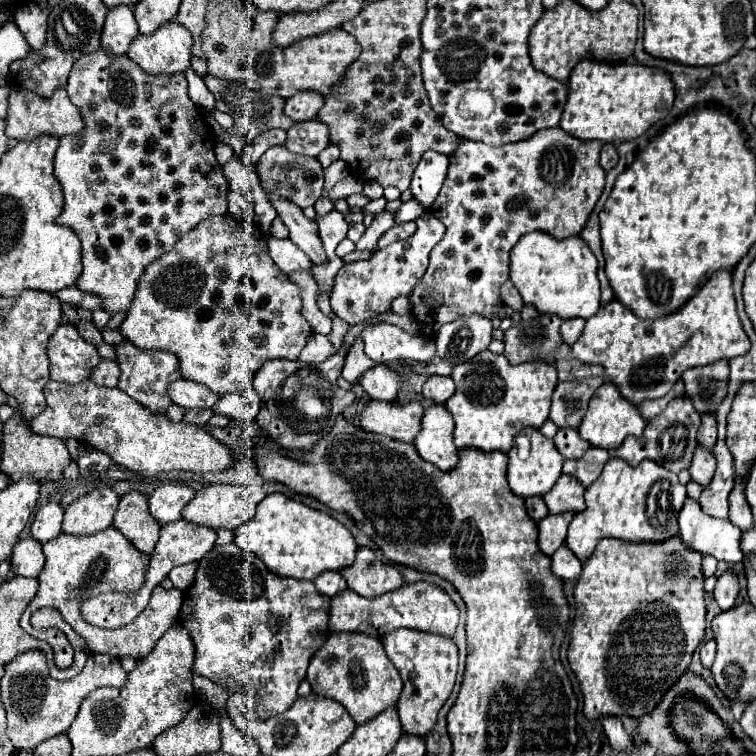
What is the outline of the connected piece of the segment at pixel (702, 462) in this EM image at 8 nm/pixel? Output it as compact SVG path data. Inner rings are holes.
M697 448L691 462L691 480L697 482L701 488L707 488L715 474L715 456L713 452L705 452L703 448Z

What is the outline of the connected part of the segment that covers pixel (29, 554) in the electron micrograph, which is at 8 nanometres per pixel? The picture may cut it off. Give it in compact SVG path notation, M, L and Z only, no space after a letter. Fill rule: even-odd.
M25 538L19 540L13 546L13 554L11 554L11 570L17 576L27 576L27 578L37 578L41 574L45 566L45 558L43 558L43 550L41 544L33 538Z

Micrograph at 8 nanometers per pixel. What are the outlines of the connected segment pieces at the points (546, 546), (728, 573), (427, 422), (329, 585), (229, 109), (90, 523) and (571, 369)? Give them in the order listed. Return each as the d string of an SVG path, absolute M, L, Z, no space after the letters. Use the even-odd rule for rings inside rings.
M565 512L561 516L545 516L545 520L541 520L537 526L539 526L539 550L547 556L551 556L567 538L567 528L569 528L569 522L573 520L573 514Z
M733 564L733 566L725 568L725 572L717 578L713 596L715 596L717 604L721 606L721 610L729 610L729 608L735 606L739 592L741 592L741 584L739 584L739 568Z
M433 404L433 406L429 406L425 410L421 436L417 436L417 440L415 440L415 448L417 448L419 456L425 462L431 462L433 466L437 466L443 472L451 472L457 466L457 462L459 462L459 450L453 444L453 428L455 428L453 416L449 416L447 408L443 404Z
M325 572L325 576L317 576L317 580L313 580L313 582L315 582L317 590L319 590L321 594L329 596L329 598L347 588L347 584L345 584L345 580L339 576L339 572Z
M205 76L205 84L207 88L213 92L215 96L215 108L221 112L227 112L229 116L235 118L235 128L231 132L239 132L243 134L243 138L249 142L255 136L259 136L261 132L267 132L271 128L281 128L281 130L289 130L293 126L293 122L289 120L289 116L285 116L283 112L283 104L285 100L281 96L265 96L263 92L257 90L247 90L247 86L243 86L241 82L229 82L229 80L221 80L217 76Z
M107 486L81 496L65 510L63 532L75 536L89 536L109 528L117 512L117 504L119 496Z
M523 306L521 320L505 332L505 358L511 364L523 364L523 362L533 362L533 360L551 364L557 370L559 380L603 376L601 368L591 366L591 364L581 364L579 360L573 360L571 346L567 346L561 340L559 326L561 326L561 320L557 320L557 316L537 316L537 312L533 312L533 308Z

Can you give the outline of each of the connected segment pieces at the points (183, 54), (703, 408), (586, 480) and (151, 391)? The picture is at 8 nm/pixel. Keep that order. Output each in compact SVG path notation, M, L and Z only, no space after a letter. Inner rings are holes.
M177 22L163 24L149 36L137 36L127 56L147 74L177 74L191 66L193 40Z
M719 360L717 364L707 364L705 368L691 368L683 372L685 394L693 400L699 414L715 414L727 396L729 382L729 362Z
M589 448L581 460L565 460L563 474L569 474L577 478L585 488L593 484L603 472L603 466L611 458L611 452L605 452L601 448Z
M127 340L123 344L119 344L115 348L115 352L117 352L117 364L121 368L119 388L125 394L129 394L133 400L137 400L141 406L149 408L149 412L165 414L167 408L173 404L167 394L167 386L181 378L181 368L179 368L177 356L173 356L165 350L141 350Z

